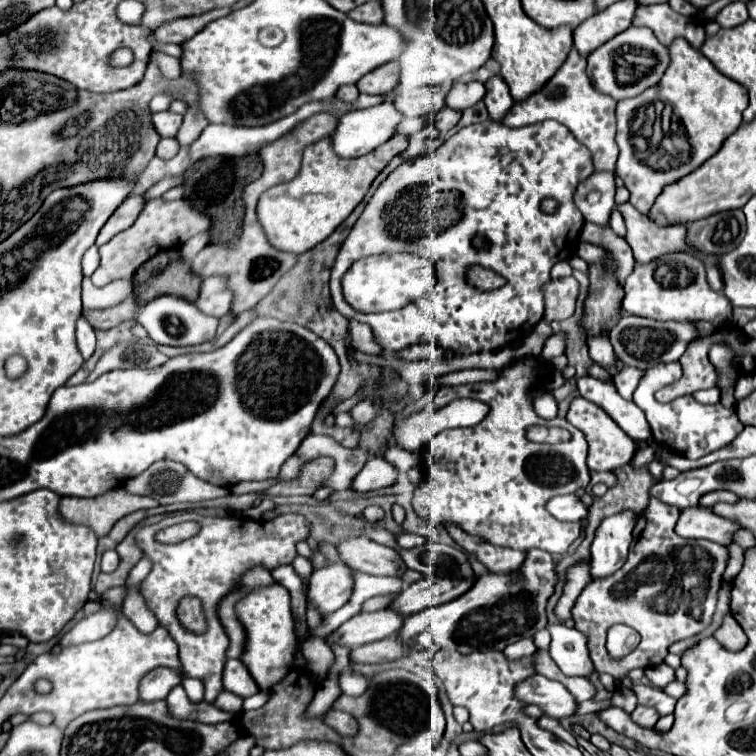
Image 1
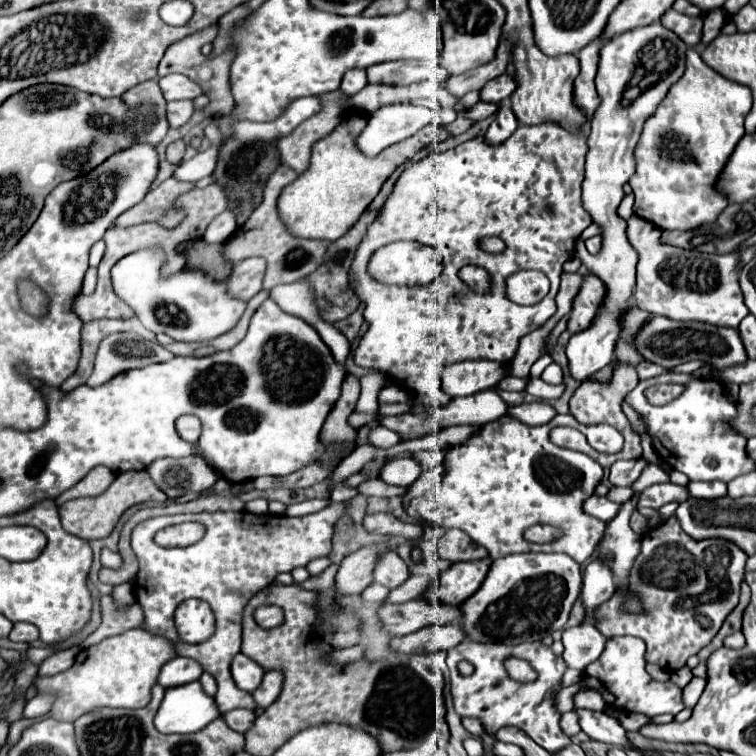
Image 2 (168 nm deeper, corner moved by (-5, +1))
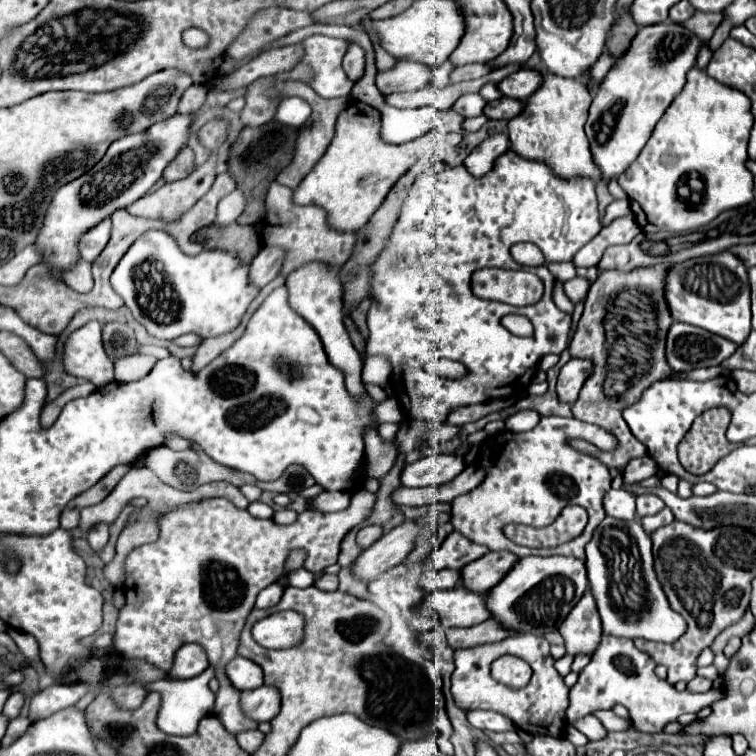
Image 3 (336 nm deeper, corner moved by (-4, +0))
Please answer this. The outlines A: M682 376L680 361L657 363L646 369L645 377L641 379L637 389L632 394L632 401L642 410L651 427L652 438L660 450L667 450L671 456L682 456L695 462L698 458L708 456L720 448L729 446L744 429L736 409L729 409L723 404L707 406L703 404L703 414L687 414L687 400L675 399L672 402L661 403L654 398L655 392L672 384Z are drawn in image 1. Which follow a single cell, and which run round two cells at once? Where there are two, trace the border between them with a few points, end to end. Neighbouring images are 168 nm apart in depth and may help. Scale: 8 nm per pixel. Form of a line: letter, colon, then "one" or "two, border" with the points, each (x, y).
A: one

